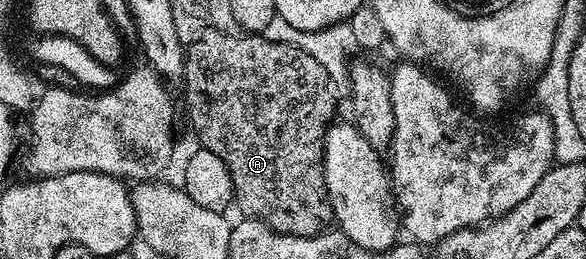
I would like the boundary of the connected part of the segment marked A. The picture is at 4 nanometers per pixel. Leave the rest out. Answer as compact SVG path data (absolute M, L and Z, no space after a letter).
M204 29L187 44L184 57L184 74L182 76L183 83L184 103L188 106L188 119L192 122L197 137L200 138L199 146L203 150L222 157L226 169L230 169L230 181L232 182L235 206L237 208L240 206L247 218L262 221L270 230L283 235L310 237L311 235L321 234L334 219L332 202L328 199L328 190L324 180L324 134L328 132L329 126L334 119L332 114L336 111L336 95L332 92L334 83L329 76L328 70L314 57L310 57L310 53L306 53L290 43L270 41L260 33L223 35L221 31Z

